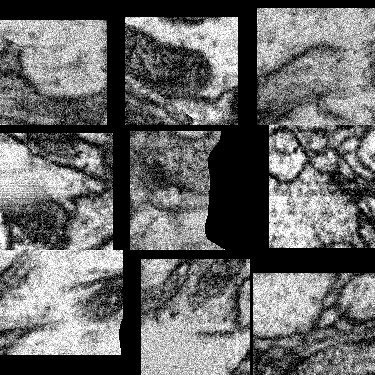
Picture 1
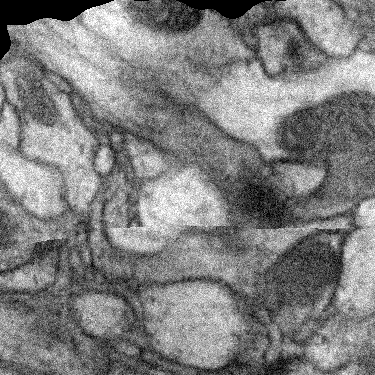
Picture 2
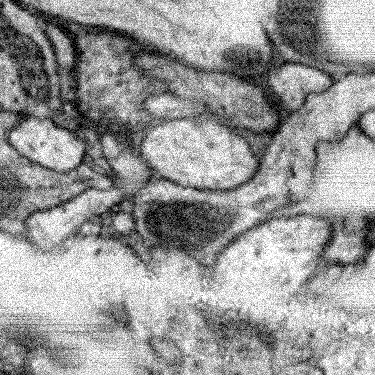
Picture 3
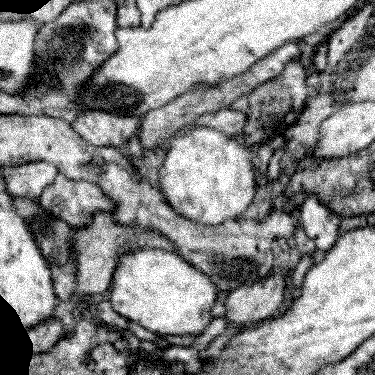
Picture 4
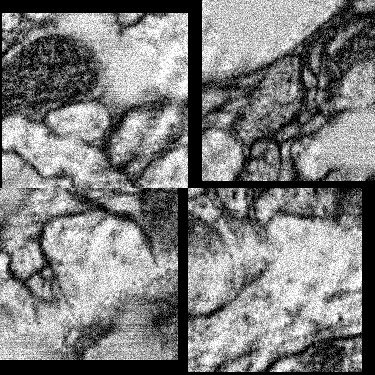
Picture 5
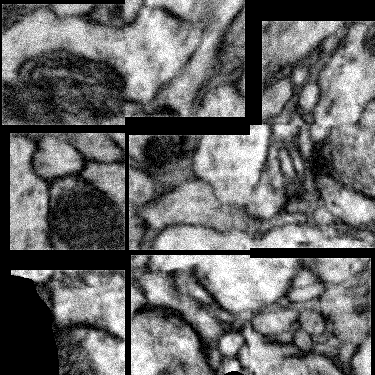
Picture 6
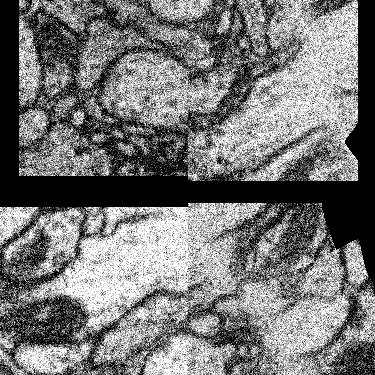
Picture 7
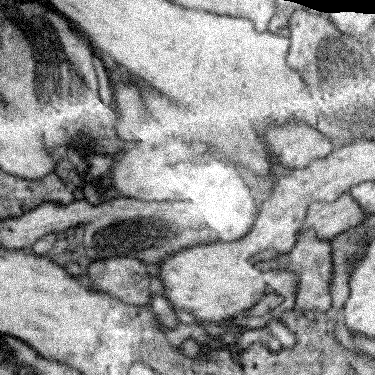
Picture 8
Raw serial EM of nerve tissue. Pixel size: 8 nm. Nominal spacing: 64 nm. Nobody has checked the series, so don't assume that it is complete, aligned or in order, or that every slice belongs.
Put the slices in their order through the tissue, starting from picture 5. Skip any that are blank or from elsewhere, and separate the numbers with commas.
5, 3, 8, 4, 7, 1, 2, 6

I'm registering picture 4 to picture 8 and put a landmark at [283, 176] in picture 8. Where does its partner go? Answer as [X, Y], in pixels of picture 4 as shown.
[120, 152]

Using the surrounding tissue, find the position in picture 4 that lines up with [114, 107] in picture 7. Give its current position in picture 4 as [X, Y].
[131, 309]

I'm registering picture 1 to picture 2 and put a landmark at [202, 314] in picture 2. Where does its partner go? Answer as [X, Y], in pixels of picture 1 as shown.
[277, 283]

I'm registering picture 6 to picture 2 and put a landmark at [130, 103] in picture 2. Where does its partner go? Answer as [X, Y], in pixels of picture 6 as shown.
[285, 47]

